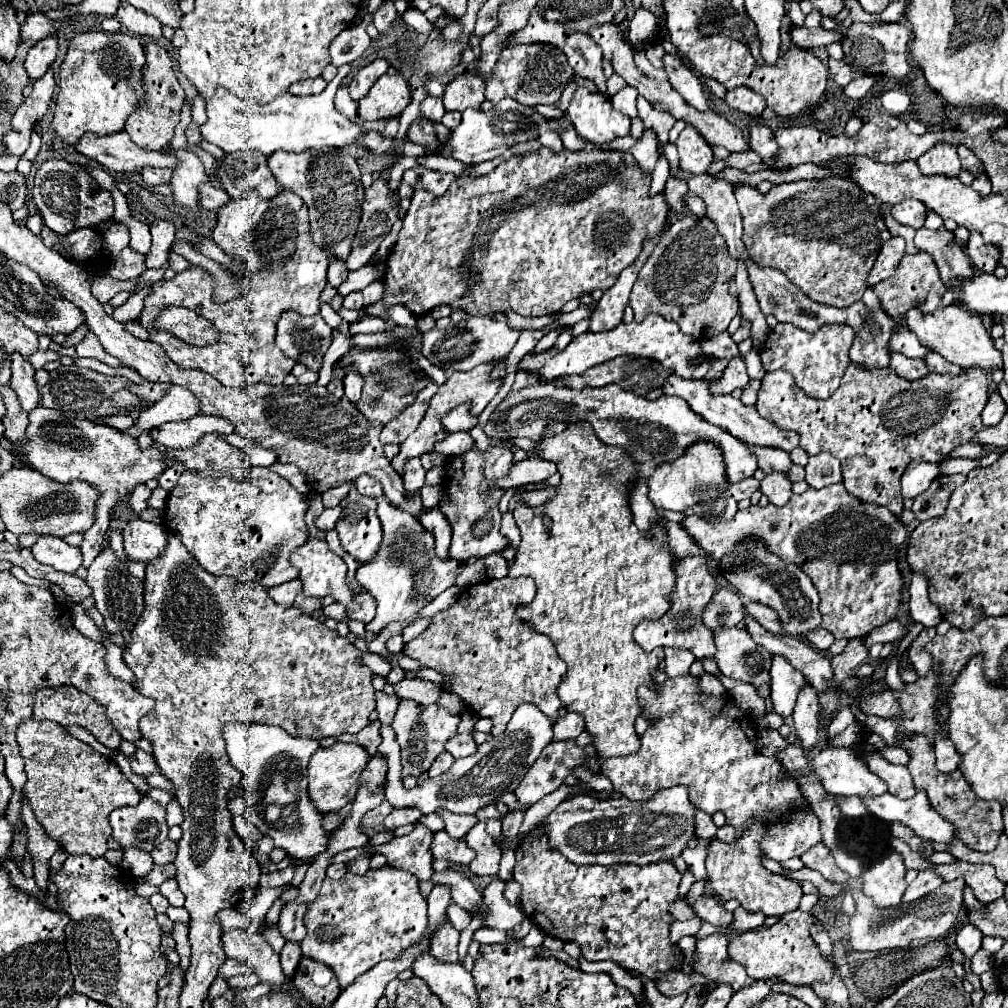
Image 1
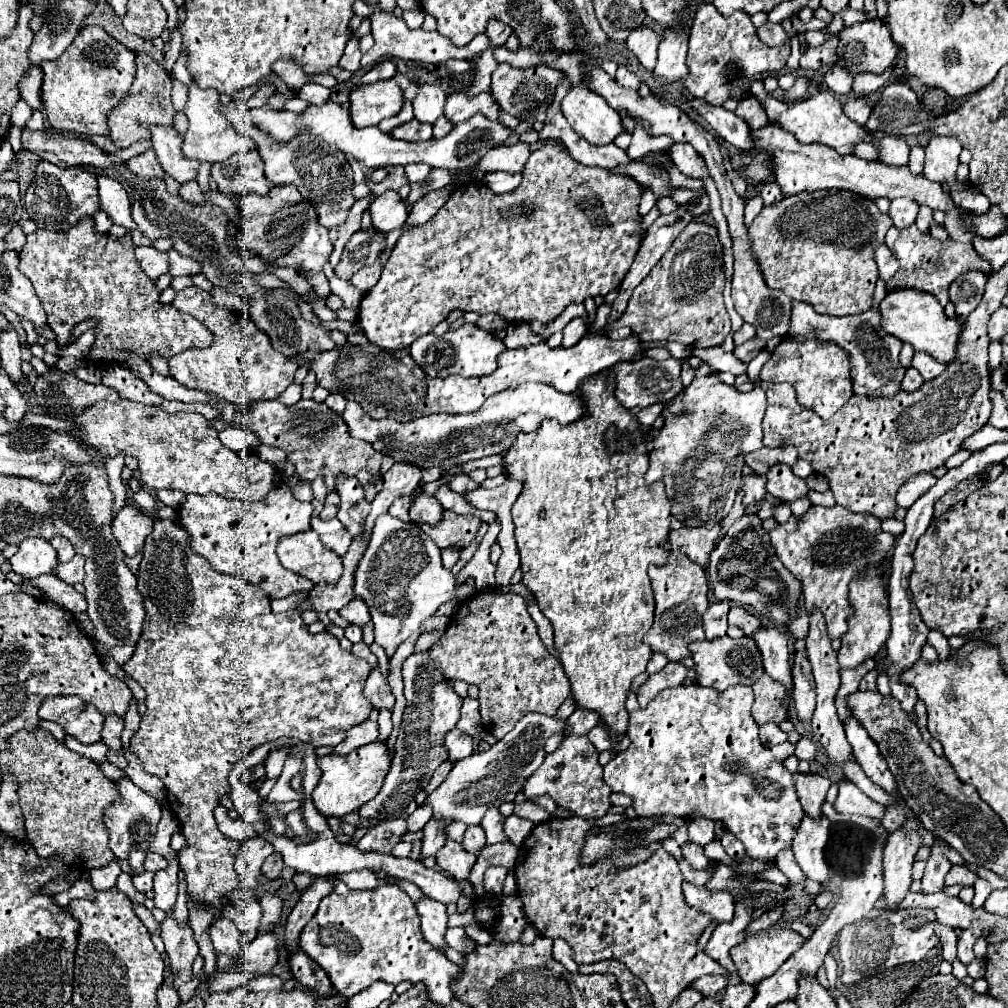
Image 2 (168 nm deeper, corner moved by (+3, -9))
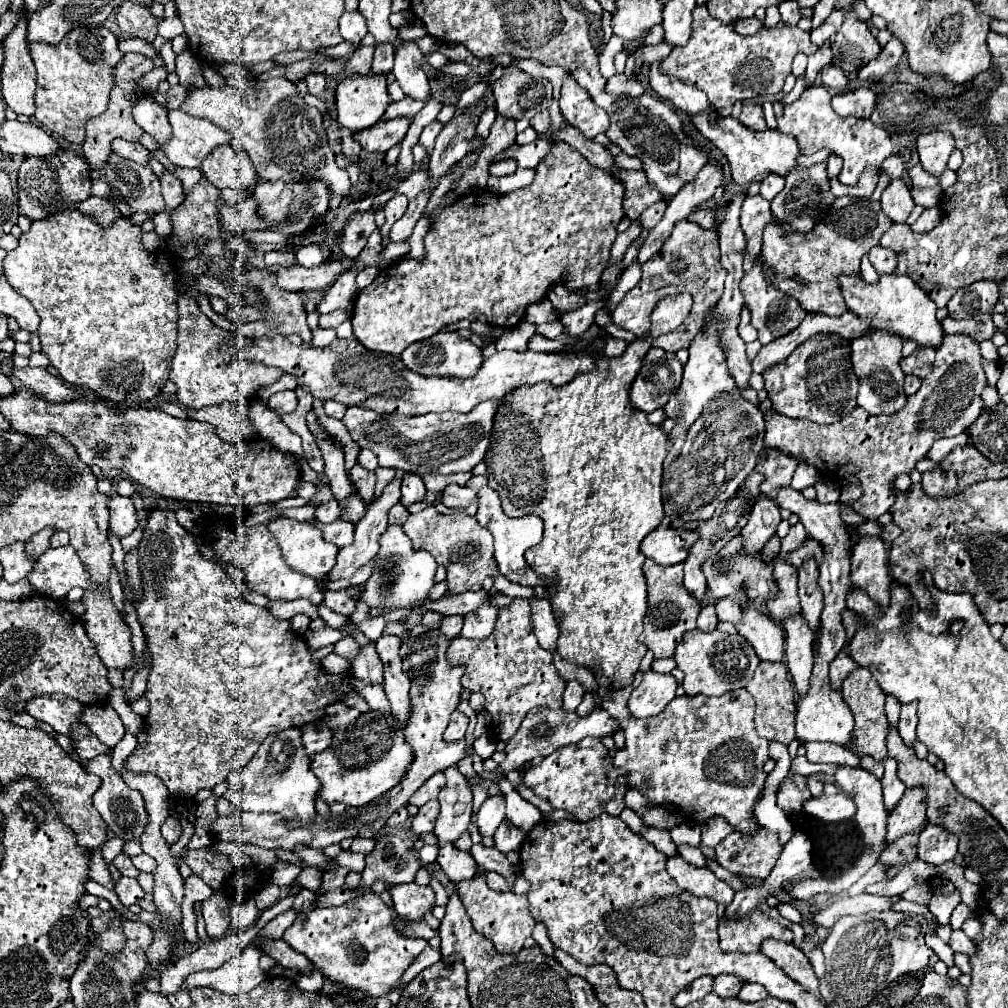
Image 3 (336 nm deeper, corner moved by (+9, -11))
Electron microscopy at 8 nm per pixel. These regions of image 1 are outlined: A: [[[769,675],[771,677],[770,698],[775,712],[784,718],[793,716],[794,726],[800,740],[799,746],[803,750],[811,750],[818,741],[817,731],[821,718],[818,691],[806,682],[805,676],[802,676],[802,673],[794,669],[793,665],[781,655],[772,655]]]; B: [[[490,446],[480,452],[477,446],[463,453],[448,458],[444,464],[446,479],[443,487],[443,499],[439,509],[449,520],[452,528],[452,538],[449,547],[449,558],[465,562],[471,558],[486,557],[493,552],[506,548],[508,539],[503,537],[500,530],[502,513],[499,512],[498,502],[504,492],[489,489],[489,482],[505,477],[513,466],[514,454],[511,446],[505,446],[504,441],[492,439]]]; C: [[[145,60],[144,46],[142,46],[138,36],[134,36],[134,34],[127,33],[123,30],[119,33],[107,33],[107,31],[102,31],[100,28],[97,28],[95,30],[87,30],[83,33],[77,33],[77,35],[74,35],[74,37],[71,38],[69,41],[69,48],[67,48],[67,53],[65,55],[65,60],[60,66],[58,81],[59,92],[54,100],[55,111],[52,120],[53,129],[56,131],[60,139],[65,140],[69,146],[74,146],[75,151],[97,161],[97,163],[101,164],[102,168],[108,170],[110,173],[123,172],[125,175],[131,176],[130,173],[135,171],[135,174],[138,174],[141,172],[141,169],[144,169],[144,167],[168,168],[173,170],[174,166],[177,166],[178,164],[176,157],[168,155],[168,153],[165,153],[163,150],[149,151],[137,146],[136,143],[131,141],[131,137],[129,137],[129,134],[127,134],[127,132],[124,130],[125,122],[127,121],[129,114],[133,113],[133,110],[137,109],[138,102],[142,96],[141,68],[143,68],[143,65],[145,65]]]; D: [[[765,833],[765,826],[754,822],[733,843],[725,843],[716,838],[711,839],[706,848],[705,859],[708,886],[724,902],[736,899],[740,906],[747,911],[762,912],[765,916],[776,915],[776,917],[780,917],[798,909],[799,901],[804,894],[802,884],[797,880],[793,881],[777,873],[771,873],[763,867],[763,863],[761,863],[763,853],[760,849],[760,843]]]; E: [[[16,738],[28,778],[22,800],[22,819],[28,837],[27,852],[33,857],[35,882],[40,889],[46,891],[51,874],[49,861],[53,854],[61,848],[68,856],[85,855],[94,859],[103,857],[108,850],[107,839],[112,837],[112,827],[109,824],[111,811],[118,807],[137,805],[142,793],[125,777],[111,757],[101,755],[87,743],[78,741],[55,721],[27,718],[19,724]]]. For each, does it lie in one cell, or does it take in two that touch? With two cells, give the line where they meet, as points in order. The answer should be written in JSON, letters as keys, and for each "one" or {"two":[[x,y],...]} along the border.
{"A":{"two":[[805,681],[797,693],[792,714]]},"B":"one","C":{"two":[[123,130],[102,135],[85,132],[76,141],[74,146]]},"D":"one","E":{"two":[[23,796],[27,799],[29,808],[43,831],[60,847]]}}

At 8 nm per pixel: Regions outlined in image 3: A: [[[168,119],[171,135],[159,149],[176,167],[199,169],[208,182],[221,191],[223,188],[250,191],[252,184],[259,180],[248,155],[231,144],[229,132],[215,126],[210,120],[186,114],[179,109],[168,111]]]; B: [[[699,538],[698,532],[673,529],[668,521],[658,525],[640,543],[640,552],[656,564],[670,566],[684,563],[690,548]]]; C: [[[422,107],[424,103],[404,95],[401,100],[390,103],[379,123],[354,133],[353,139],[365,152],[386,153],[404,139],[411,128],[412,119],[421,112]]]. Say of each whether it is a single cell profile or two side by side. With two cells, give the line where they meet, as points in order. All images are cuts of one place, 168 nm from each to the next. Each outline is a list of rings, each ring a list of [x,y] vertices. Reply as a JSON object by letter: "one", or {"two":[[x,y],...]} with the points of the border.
{"A":{"two":[[230,143],[222,143],[215,147],[202,160],[199,168]]},"B":"one","C":{"two":[[383,119],[398,116],[411,119]]}}

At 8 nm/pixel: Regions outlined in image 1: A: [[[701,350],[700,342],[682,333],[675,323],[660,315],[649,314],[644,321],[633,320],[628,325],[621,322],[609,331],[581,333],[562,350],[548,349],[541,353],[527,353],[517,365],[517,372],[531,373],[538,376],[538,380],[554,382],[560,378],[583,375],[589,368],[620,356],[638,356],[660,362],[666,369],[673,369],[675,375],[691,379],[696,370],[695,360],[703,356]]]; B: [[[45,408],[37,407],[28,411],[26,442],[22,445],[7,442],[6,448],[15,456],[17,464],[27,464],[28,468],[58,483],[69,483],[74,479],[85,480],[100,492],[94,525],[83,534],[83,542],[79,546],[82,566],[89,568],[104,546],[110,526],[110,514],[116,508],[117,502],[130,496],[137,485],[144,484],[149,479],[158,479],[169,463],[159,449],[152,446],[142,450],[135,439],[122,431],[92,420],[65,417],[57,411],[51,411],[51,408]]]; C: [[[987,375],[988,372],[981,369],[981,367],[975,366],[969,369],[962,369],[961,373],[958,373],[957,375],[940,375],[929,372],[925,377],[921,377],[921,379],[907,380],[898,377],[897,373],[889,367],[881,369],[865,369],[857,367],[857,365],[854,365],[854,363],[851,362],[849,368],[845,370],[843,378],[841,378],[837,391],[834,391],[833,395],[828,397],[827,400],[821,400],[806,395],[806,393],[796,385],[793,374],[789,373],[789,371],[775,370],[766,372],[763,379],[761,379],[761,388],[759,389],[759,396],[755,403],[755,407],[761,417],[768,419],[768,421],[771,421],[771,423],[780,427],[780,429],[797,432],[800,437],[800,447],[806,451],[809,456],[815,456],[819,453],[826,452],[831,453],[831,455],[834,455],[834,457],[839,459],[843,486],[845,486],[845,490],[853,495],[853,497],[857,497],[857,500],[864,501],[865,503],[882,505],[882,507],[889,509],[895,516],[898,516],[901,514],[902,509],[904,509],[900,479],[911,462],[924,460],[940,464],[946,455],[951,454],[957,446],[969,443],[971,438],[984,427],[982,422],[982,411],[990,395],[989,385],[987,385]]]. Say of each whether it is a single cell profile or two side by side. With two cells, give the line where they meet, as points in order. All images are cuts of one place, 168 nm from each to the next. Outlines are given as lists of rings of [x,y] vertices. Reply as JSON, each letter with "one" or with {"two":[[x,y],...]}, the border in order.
{"A":"one","B":"one","C":"one"}

